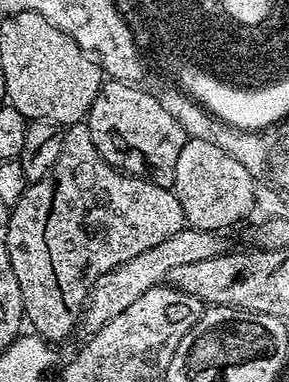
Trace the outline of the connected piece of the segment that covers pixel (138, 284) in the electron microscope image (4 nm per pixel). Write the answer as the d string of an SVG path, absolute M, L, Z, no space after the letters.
M187 225L182 230L172 233L168 241L160 241L160 245L144 249L144 253L138 253L136 257L132 257L132 261L126 261L107 275L103 275L101 280L94 284L94 290L91 291L82 312L80 331L83 331L83 336L95 335L105 323L112 321L112 317L124 313L124 309L128 309L132 301L144 297L148 289L169 280L172 269L179 265L189 265L192 261L208 261L223 254L222 238L221 234L213 231L198 231L195 227Z

